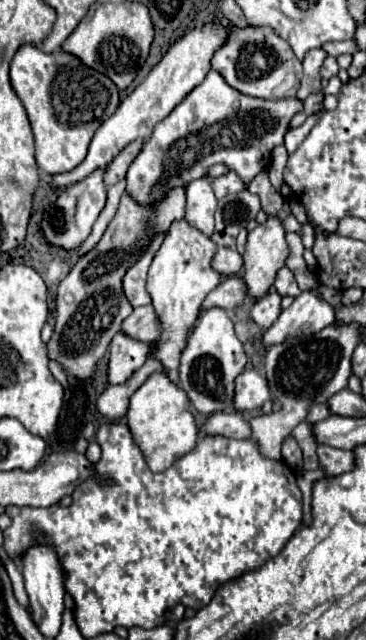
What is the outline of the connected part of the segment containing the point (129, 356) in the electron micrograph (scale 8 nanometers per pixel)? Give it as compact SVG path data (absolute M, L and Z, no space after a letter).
M117 334L111 342L109 348L109 368L107 368L107 384L125 384L133 372L137 372L141 368L141 364L145 364L147 360L147 352L149 352L149 344L133 340L125 334Z

